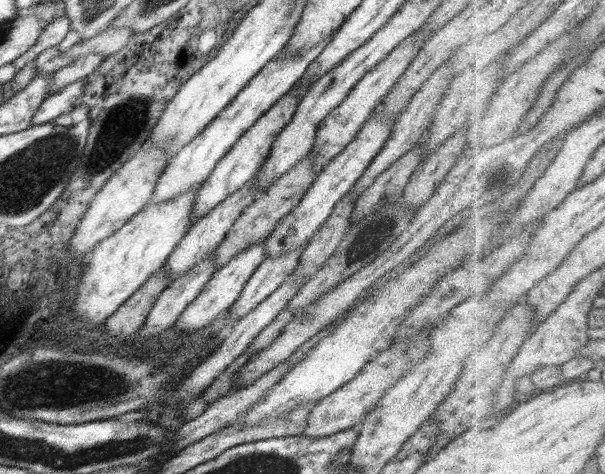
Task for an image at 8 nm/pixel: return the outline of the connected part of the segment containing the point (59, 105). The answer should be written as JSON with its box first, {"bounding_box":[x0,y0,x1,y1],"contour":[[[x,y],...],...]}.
{"bounding_box":[31,78,88,125],"contour":[[[87,78],[81,79],[44,98],[40,107],[36,110],[35,117],[32,117],[31,125],[48,123],[74,109],[74,103],[78,101],[86,81],[88,81]]]}

